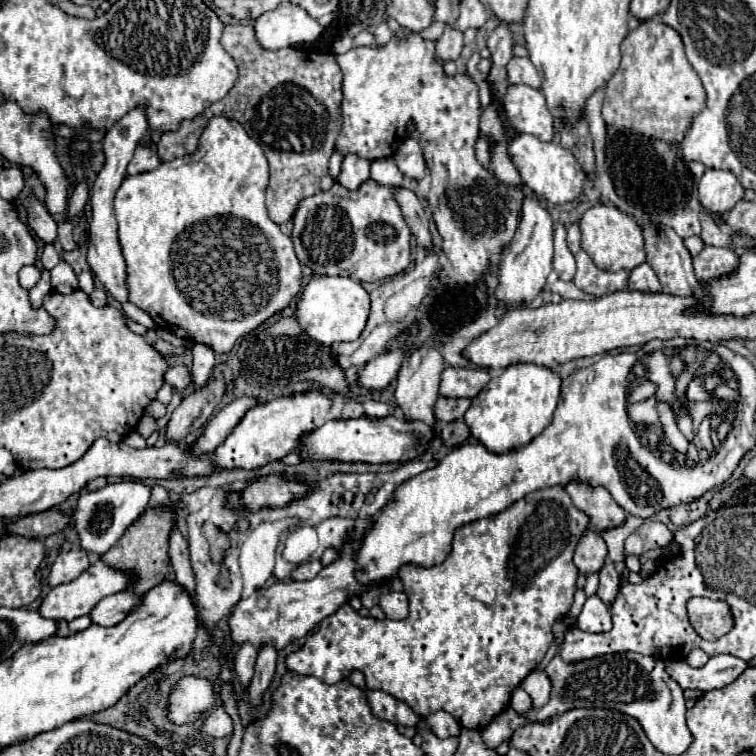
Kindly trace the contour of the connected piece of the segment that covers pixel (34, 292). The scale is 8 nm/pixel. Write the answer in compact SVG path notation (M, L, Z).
M42 271L42 279L30 289L30 305L32 309L40 309L44 297L50 293L50 271Z

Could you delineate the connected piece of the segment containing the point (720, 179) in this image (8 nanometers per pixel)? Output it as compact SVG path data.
M706 169L698 183L698 197L706 211L722 215L744 197L744 187L732 171Z

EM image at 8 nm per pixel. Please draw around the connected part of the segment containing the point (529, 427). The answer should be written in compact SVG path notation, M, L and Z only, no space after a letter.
M518 363L500 371L490 379L486 389L482 389L474 399L470 409L464 413L464 423L470 435L476 437L490 453L508 453L528 445L538 437L550 423L552 413L558 405L562 379L542 365Z

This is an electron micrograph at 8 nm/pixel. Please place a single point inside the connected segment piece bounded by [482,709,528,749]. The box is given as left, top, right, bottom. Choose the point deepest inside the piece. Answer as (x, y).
(505, 724)

